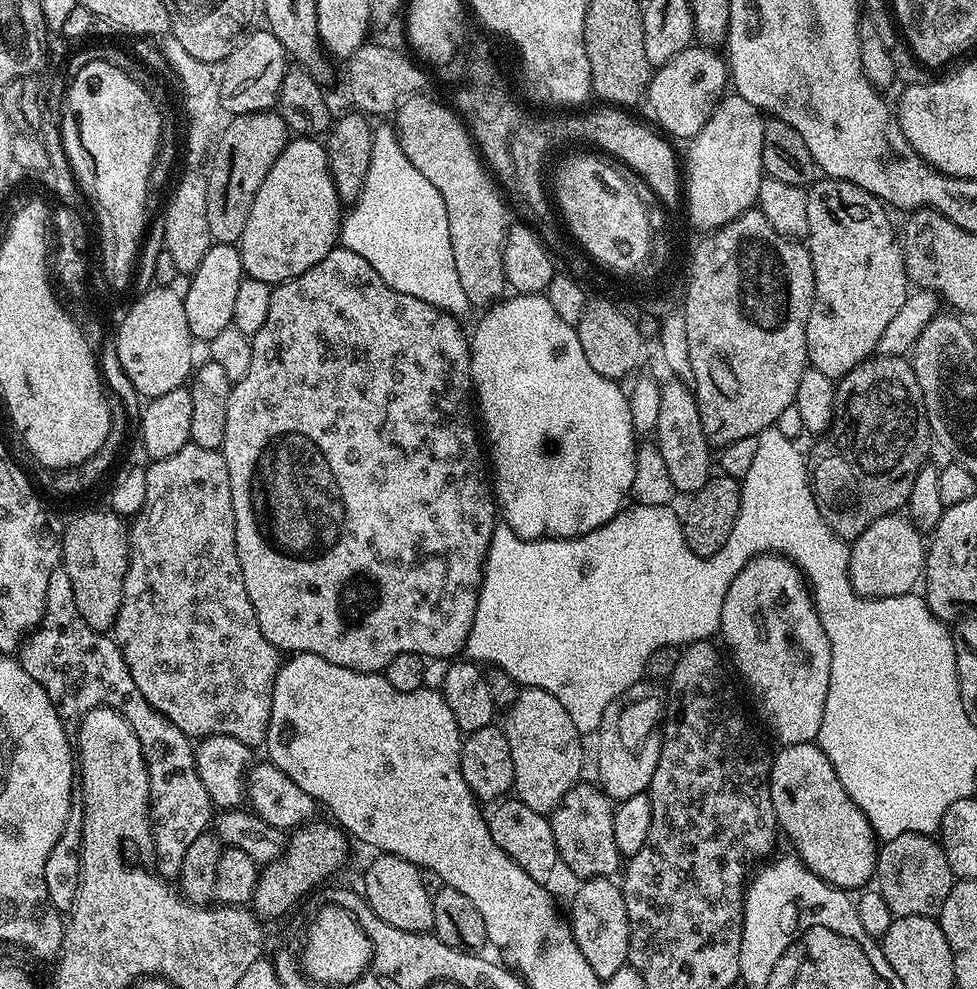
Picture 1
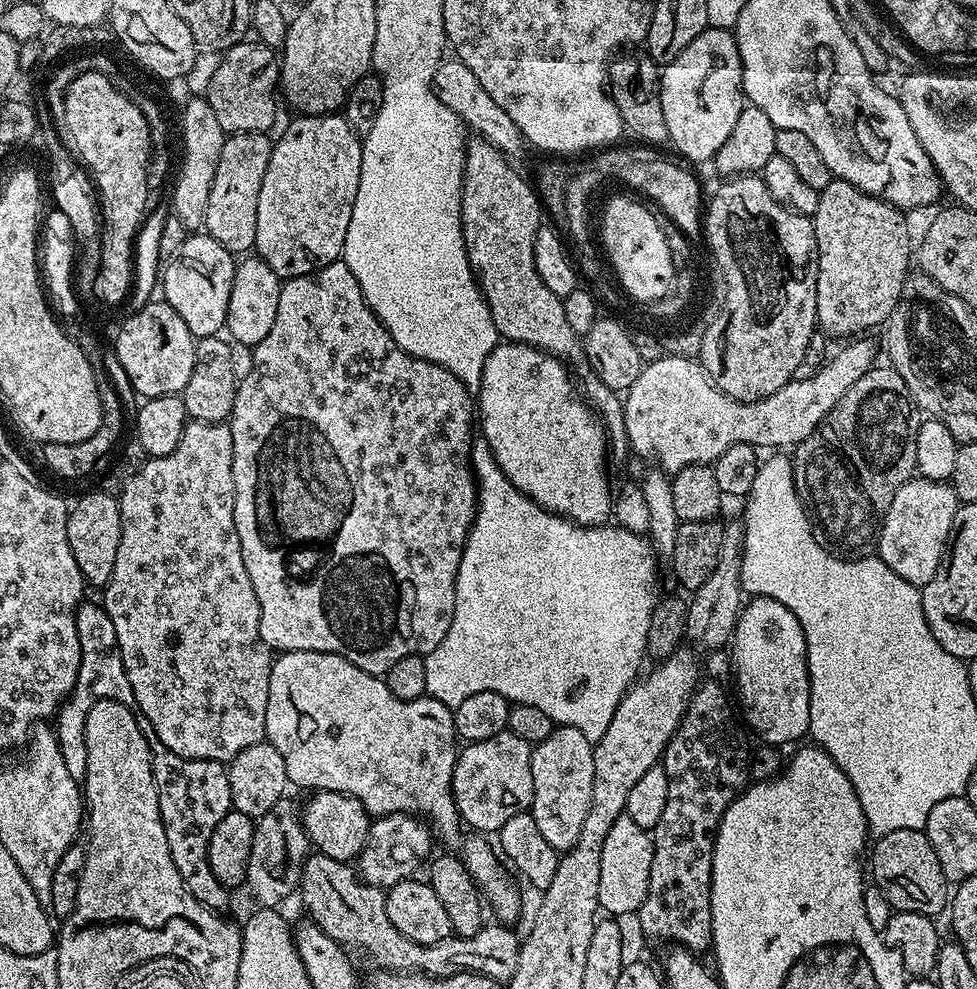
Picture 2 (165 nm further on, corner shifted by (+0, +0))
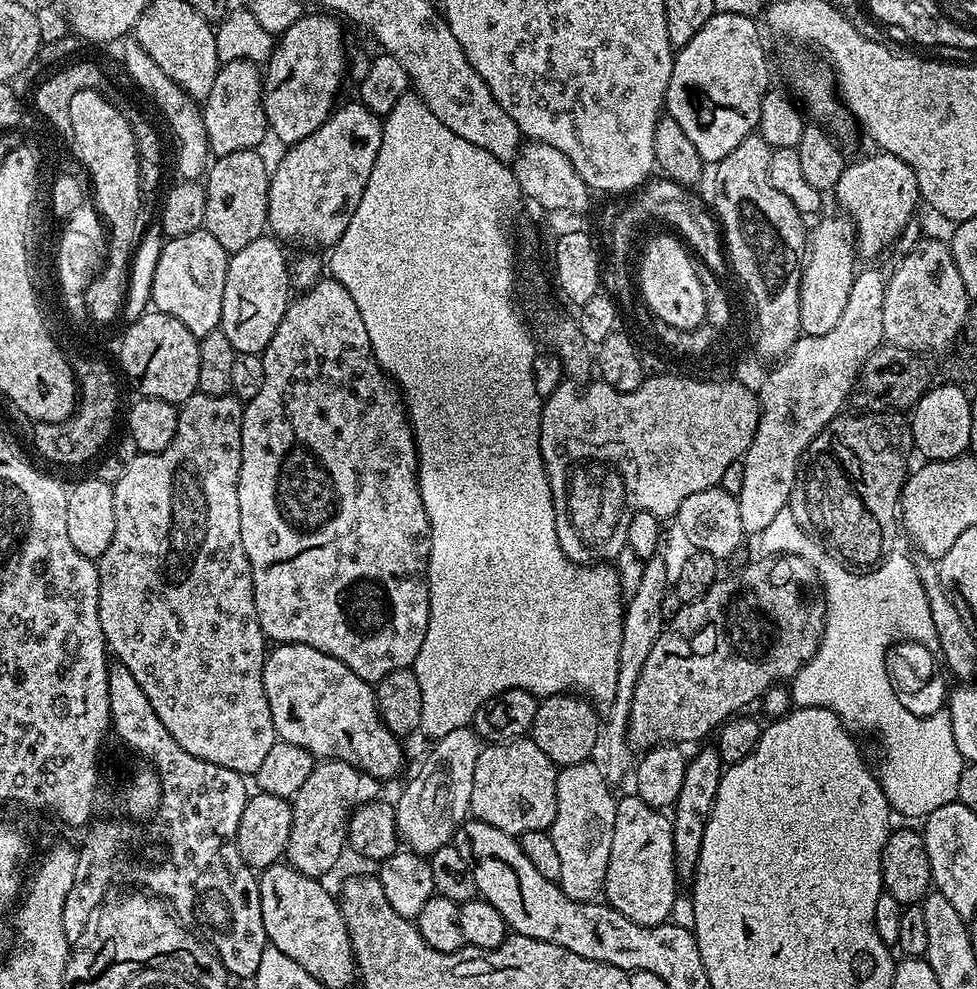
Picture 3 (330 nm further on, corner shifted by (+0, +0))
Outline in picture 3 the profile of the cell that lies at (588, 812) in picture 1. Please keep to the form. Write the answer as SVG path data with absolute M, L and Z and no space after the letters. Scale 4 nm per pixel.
M635 794L620 796L614 814L614 842L610 842L610 862L606 866L603 899L618 914L642 926L658 926L672 915L678 895L674 862L672 821L661 809L646 806Z

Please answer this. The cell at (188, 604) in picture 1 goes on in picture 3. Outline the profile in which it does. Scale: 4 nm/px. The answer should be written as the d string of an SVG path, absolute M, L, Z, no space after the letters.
M202 391L185 400L178 408L178 430L174 430L174 438L170 446L161 452L140 452L134 456L124 468L124 473L114 484L114 538L110 546L106 546L106 554L102 554L96 565L98 570L98 618L102 626L104 642L111 655L119 663L134 674L134 682L150 698L150 706L154 706L154 714L162 718L162 726L170 730L170 738L186 750L186 754L194 754L194 758L202 758L206 762L214 762L218 766L226 766L226 770L234 770L241 774L255 774L265 761L266 754L276 744L278 737L274 730L274 718L270 718L270 702L266 702L266 686L264 685L264 657L266 655L266 637L258 622L258 610L254 602L252 589L252 567L246 558L246 550L242 546L242 522L238 514L238 474L242 458L242 418L244 404L235 396L211 396Z

